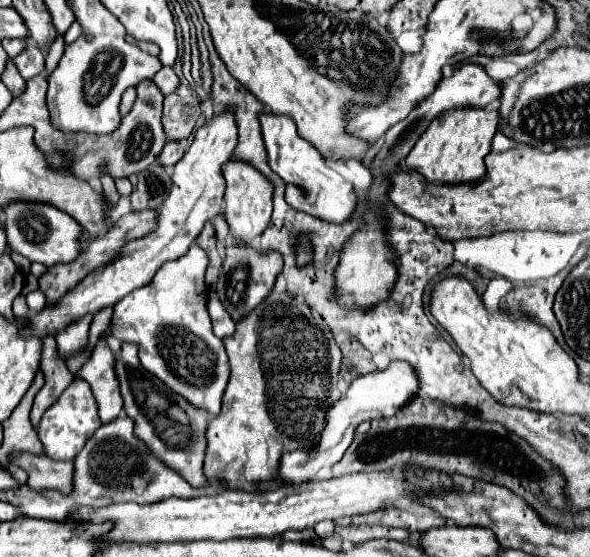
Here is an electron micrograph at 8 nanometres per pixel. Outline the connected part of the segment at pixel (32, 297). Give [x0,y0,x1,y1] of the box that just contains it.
[27,289,45,313]

